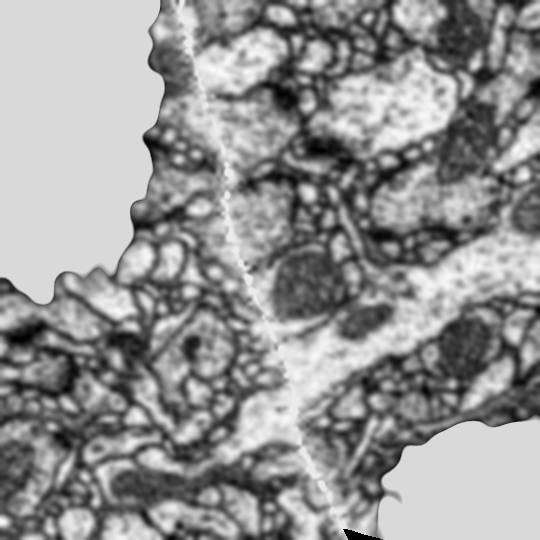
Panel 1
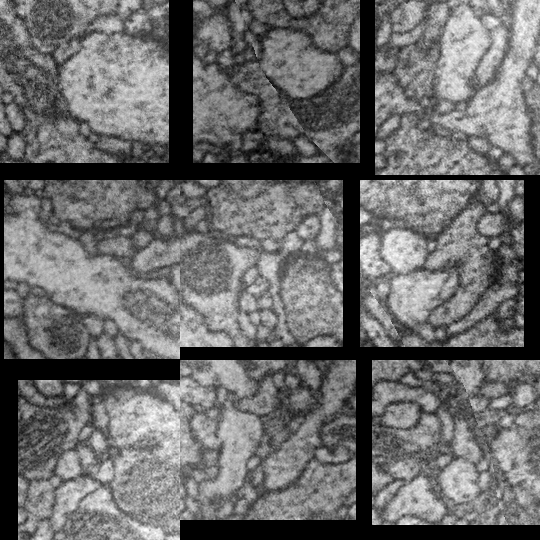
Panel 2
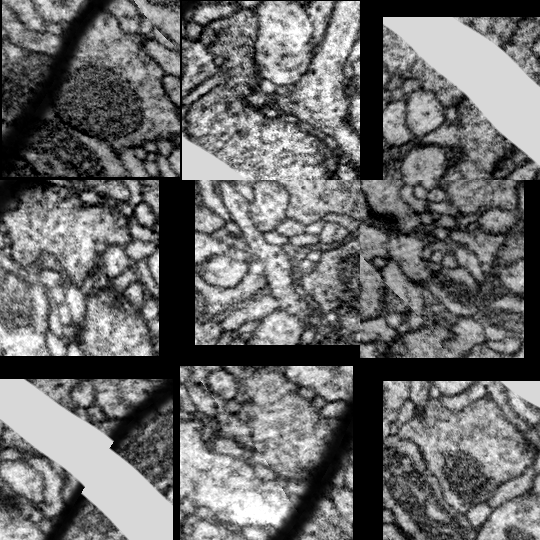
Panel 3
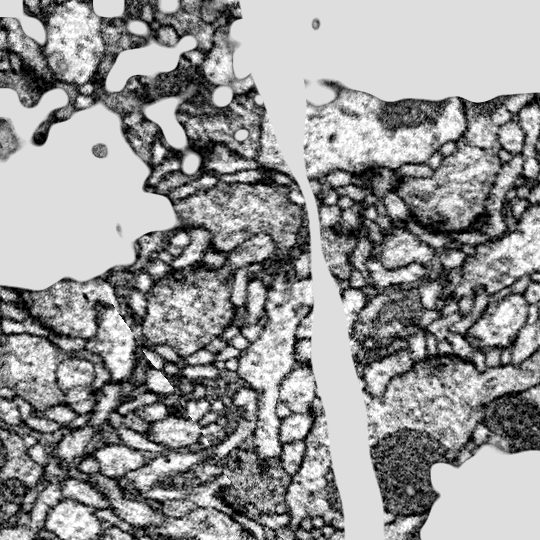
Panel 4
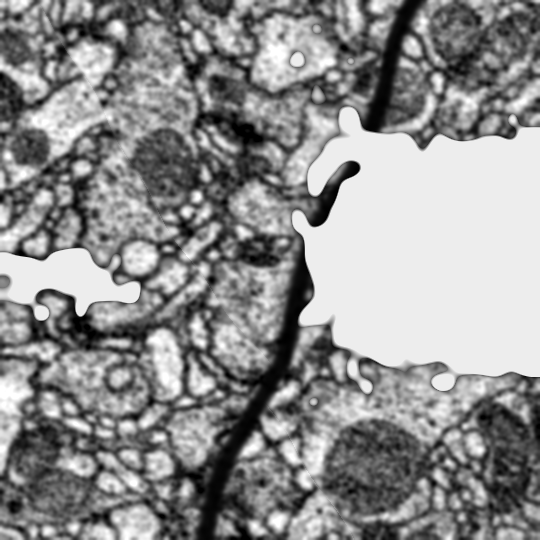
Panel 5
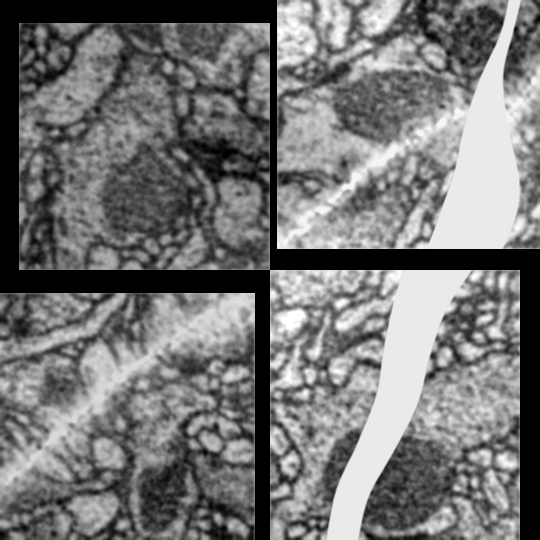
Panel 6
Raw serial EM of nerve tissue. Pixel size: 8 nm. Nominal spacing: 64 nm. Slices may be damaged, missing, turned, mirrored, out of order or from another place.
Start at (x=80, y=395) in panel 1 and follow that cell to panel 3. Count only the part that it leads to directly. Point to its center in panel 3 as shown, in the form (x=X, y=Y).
(x=270, y=198)

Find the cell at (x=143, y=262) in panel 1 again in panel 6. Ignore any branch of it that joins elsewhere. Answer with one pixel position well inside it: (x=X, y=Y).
(x=104, y=263)

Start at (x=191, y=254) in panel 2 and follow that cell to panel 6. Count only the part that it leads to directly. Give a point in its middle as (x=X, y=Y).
(x=287, y=323)

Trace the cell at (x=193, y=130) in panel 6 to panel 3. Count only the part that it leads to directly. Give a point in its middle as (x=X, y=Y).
(x=90, y=528)

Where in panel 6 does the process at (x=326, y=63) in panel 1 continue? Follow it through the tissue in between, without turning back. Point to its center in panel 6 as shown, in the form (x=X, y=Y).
(x=384, y=10)

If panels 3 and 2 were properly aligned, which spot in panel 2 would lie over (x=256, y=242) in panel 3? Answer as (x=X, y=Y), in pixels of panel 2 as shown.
(x=435, y=382)

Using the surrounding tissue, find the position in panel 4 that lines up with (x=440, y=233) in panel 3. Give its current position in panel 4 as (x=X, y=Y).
(x=217, y=380)

